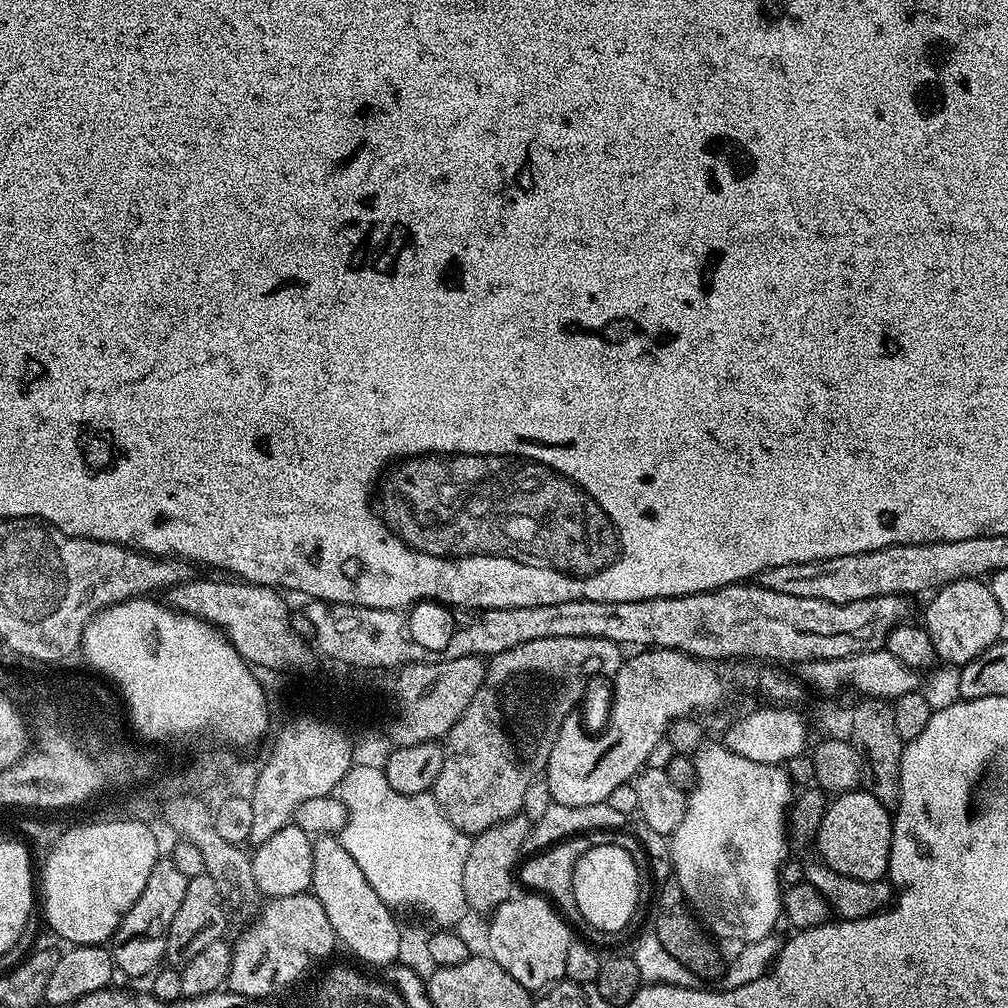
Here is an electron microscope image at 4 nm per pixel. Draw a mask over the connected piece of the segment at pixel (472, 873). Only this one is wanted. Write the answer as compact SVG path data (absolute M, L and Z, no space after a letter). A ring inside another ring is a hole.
M519 814L471 837L472 845L469 854L466 855L464 874L465 896L468 899L469 909L488 908L487 910L492 910L509 899L513 891L511 888L512 880L514 884L514 869L521 859L529 827L527 817Z

